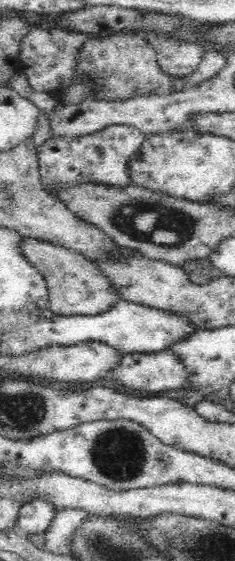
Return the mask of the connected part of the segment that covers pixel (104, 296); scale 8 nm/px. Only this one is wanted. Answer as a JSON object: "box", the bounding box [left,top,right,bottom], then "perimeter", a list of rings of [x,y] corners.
{"box":[16,237,122,317],"perimeter":[[[34,237],[23,238],[16,247],[20,248],[25,261],[45,278],[49,292],[49,309],[56,315],[95,317],[122,301],[112,283],[99,272],[97,265],[75,249]]]}

